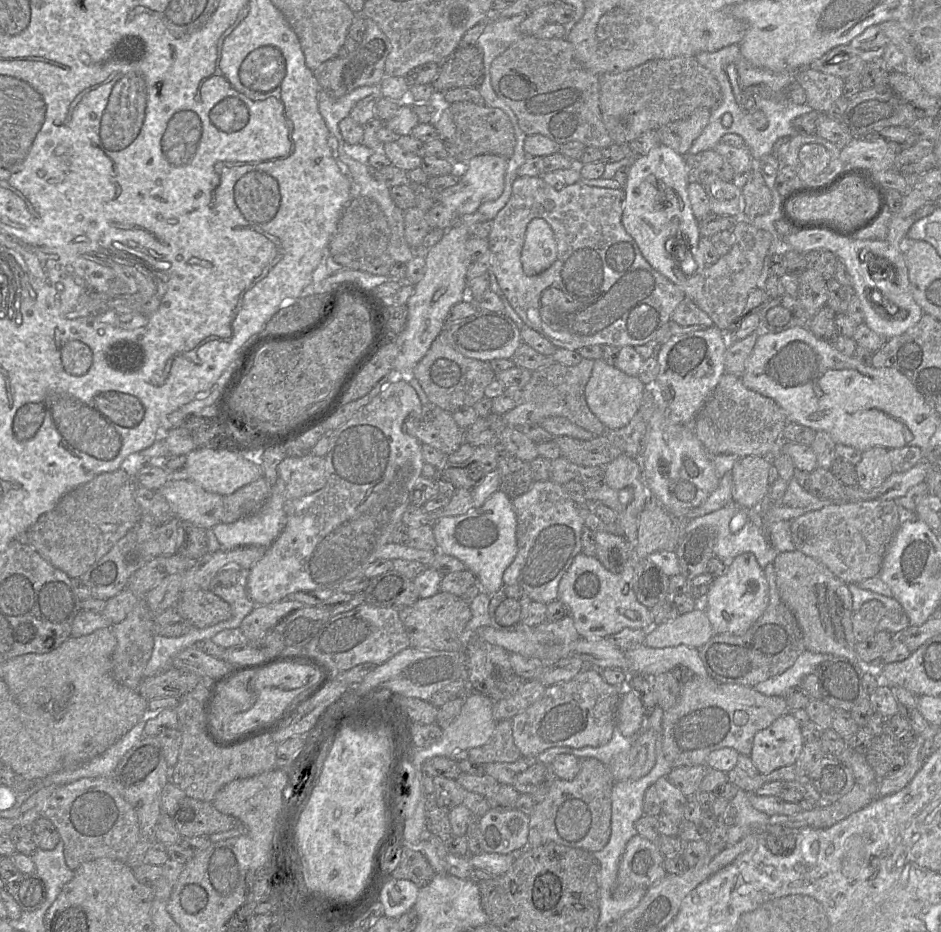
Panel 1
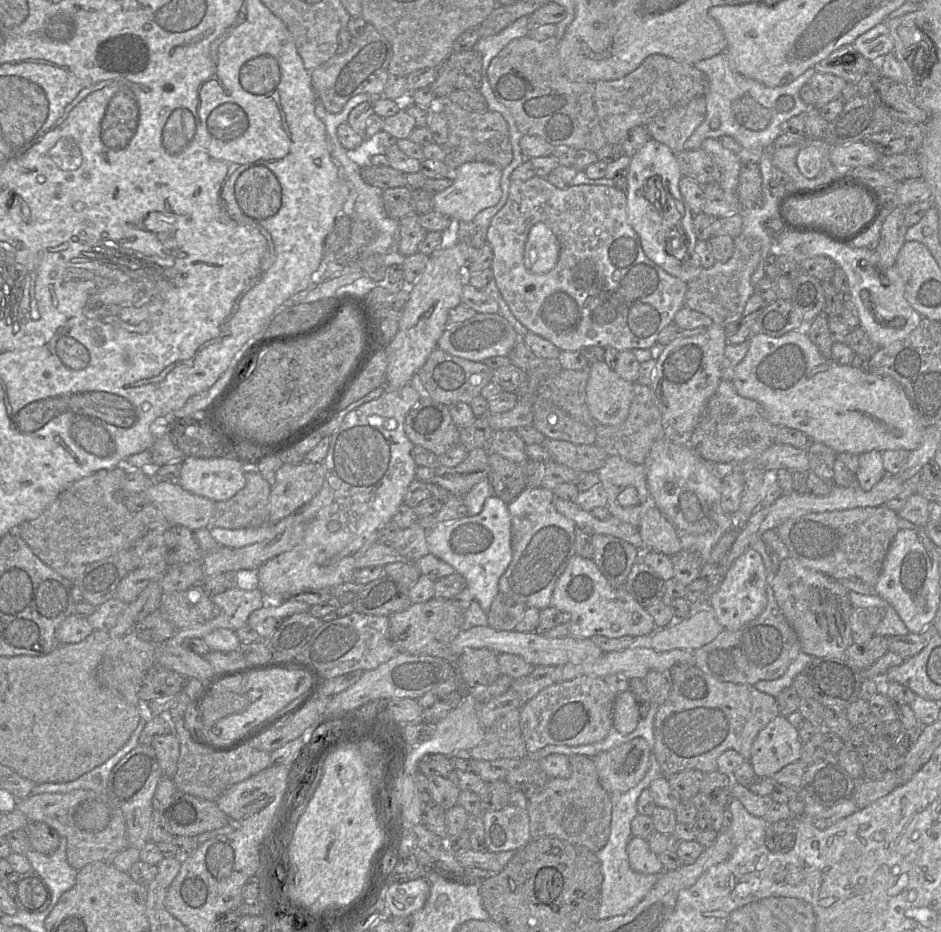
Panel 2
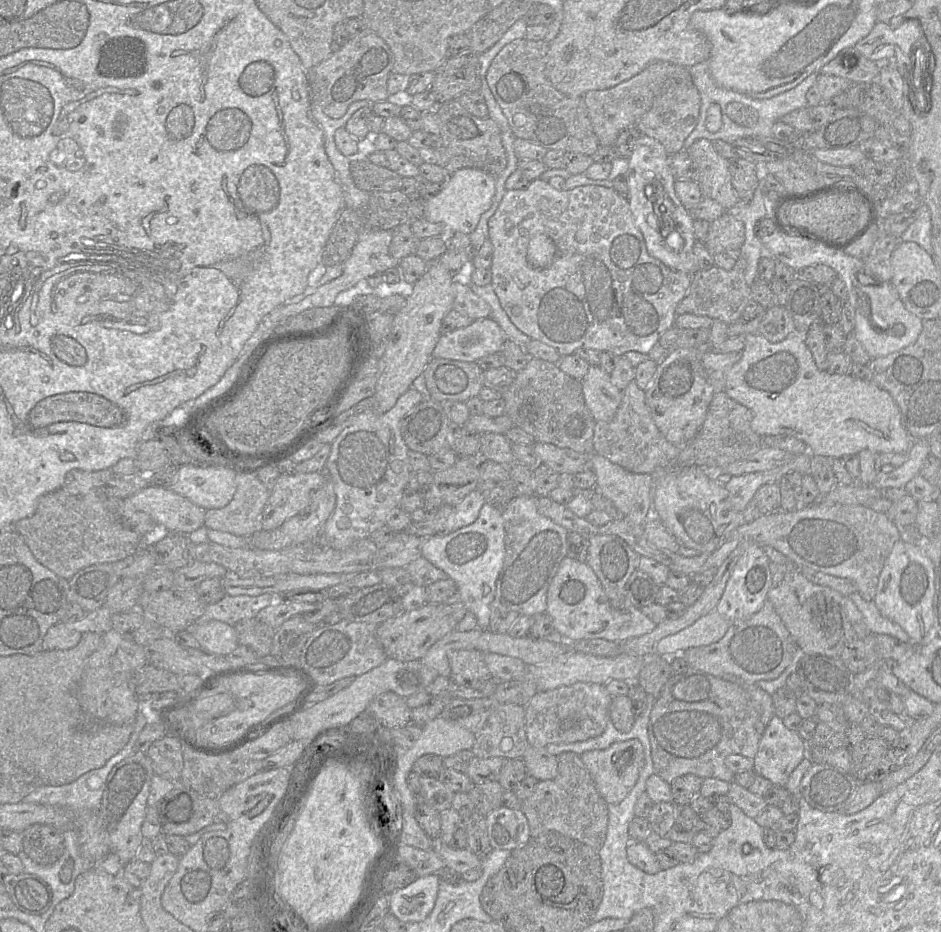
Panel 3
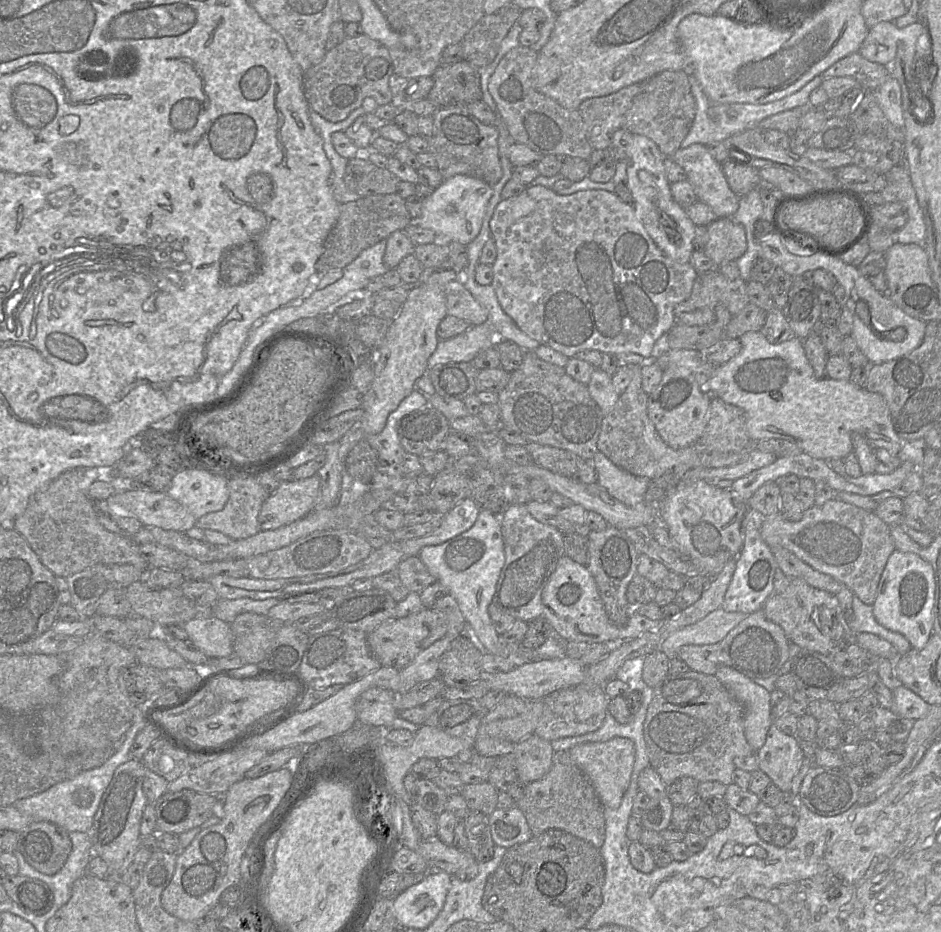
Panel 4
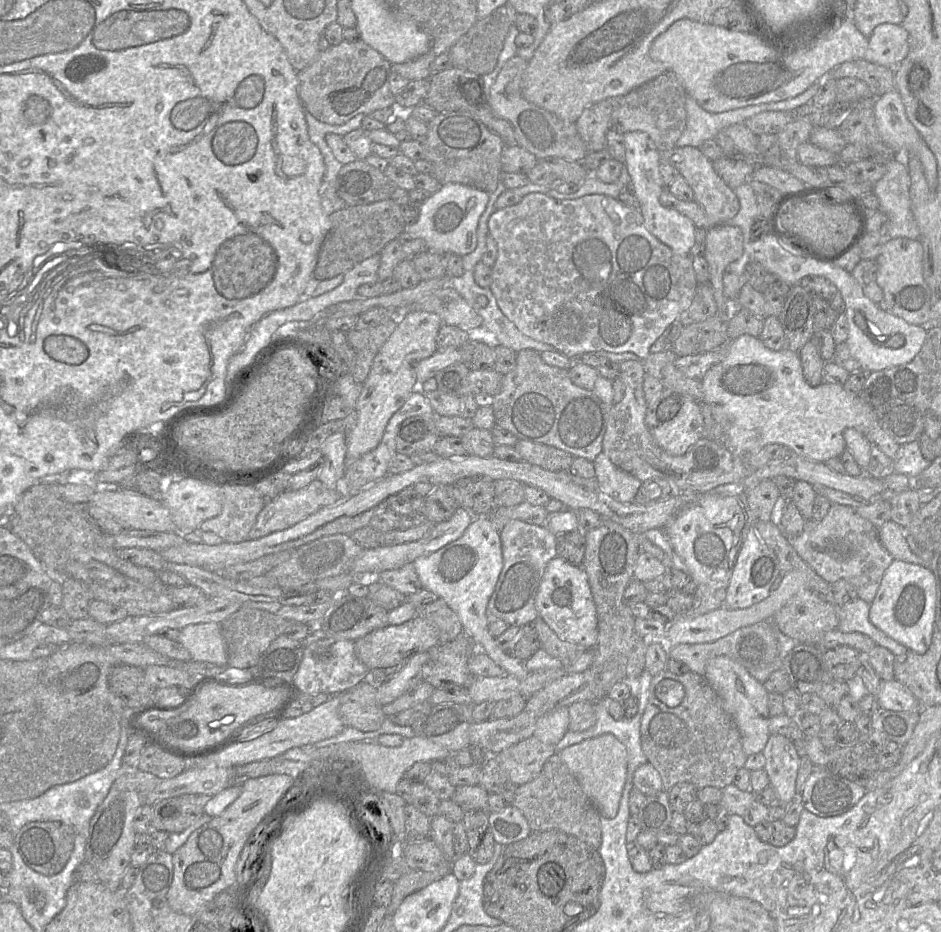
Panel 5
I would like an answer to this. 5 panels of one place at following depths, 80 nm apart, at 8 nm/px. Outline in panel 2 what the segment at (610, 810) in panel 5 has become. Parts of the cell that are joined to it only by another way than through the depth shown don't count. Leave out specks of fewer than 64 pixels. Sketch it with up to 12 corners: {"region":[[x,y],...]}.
{"region":[[640,737],[594,757],[601,786],[624,793],[649,769]]}

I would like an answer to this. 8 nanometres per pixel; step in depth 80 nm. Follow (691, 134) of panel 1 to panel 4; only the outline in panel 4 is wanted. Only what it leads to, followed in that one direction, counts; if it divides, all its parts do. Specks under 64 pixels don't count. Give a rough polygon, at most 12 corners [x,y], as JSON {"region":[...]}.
{"region":[[690,72],[643,83],[622,128],[666,157],[695,118]]}

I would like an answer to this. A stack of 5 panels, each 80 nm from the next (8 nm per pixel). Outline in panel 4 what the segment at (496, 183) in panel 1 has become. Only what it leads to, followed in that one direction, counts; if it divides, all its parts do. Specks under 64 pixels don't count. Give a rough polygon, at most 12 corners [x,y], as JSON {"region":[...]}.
{"region":[[465,175],[445,180],[412,221],[434,243],[468,246],[493,188]]}

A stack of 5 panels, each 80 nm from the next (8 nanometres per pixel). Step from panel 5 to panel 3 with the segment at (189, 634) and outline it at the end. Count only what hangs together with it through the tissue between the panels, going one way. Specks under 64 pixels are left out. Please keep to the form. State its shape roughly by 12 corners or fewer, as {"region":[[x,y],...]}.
{"region":[[211,620],[186,630],[201,649],[226,656],[239,646],[235,627]]}

